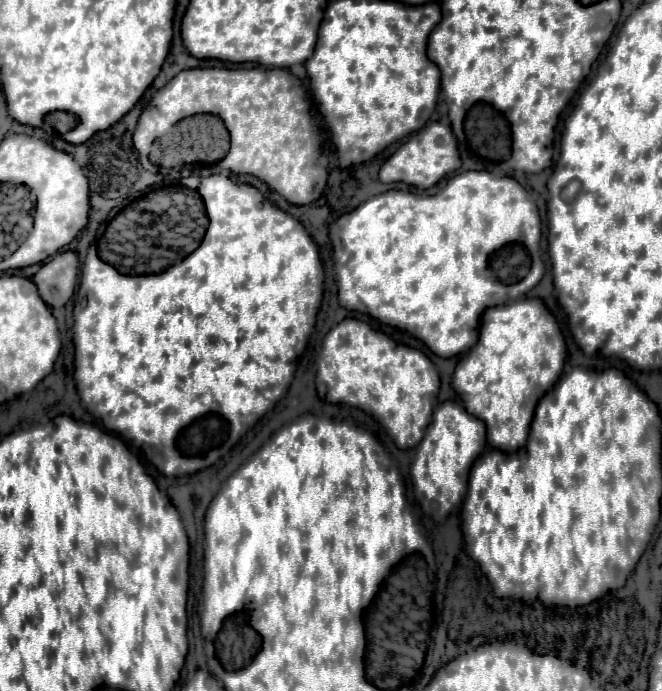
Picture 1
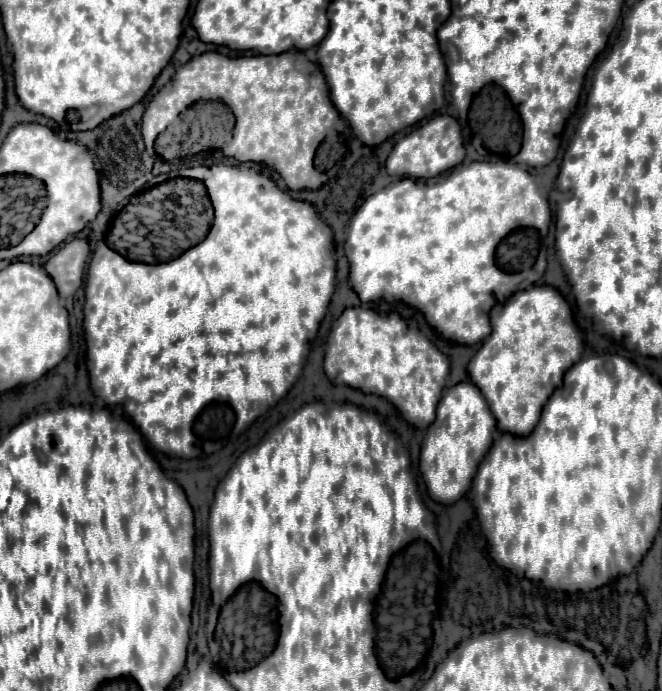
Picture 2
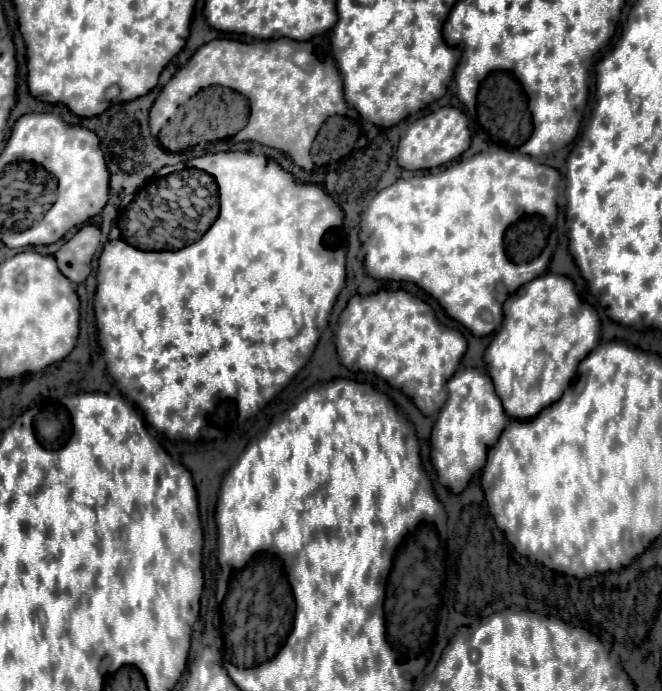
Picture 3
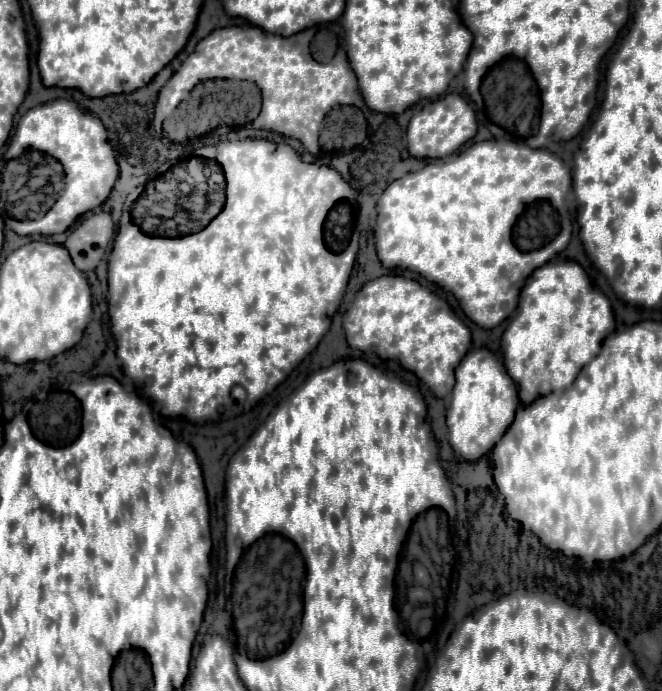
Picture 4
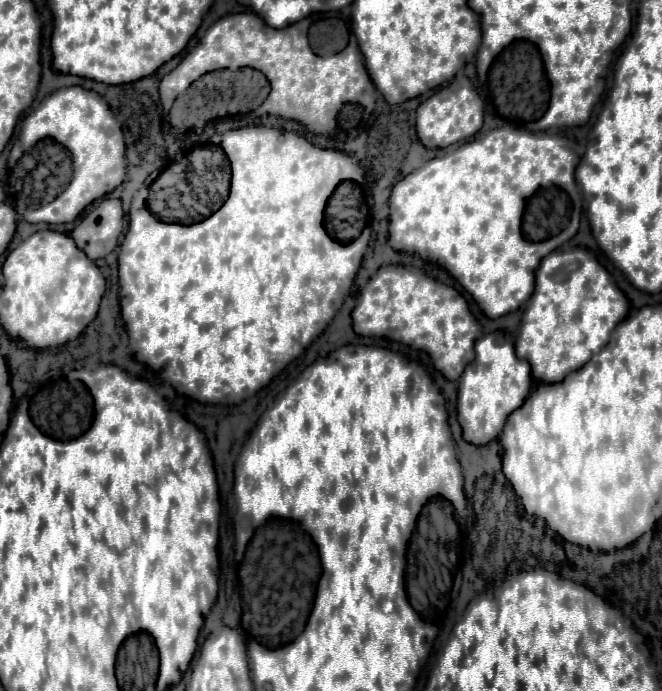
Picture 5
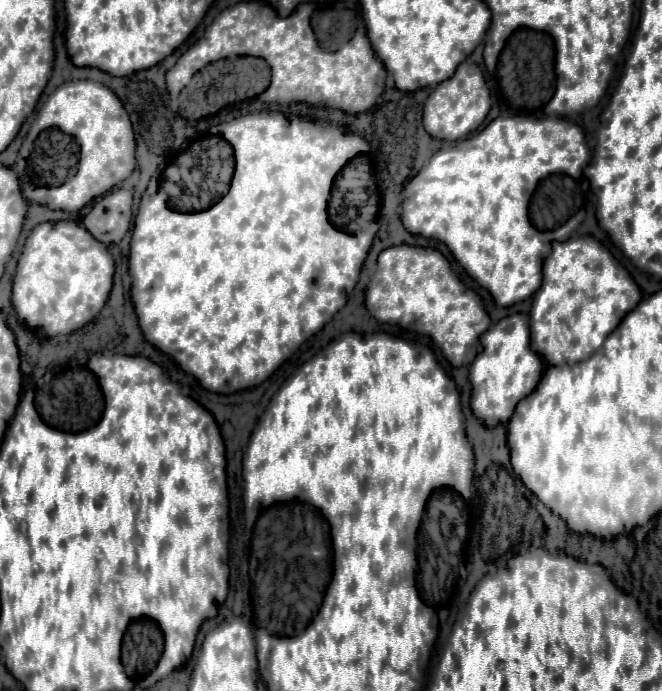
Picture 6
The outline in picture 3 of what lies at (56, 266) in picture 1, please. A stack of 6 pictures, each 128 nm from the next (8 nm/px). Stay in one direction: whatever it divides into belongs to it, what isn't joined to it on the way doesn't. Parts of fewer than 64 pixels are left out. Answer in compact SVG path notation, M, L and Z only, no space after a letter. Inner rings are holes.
M86 224L54 254L60 272L74 284L84 282L90 276L94 254L100 248L100 238L100 228L94 224Z

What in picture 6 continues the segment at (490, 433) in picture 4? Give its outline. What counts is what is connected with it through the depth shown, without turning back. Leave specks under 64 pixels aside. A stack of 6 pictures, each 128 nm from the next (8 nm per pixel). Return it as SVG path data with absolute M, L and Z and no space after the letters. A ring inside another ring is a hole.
M512 314L496 322L484 336L480 336L482 352L474 358L470 368L472 392L472 410L488 426L498 422L508 422L514 414L516 404L528 396L544 374L544 360L530 346L530 322L526 314Z

